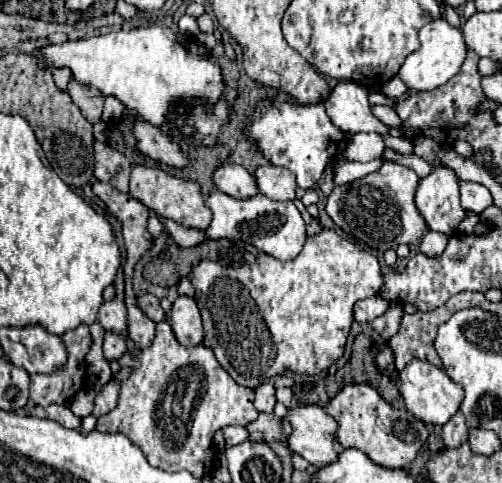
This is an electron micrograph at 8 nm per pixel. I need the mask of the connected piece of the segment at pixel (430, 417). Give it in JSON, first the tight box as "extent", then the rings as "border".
{"extent":[398,359,464,425],"border":[[[414,359],[410,361],[402,371],[400,371],[400,381],[398,381],[400,395],[404,397],[406,409],[420,421],[432,423],[432,425],[444,425],[458,409],[464,397],[464,389],[454,383],[442,369],[434,367],[428,361]]]}

